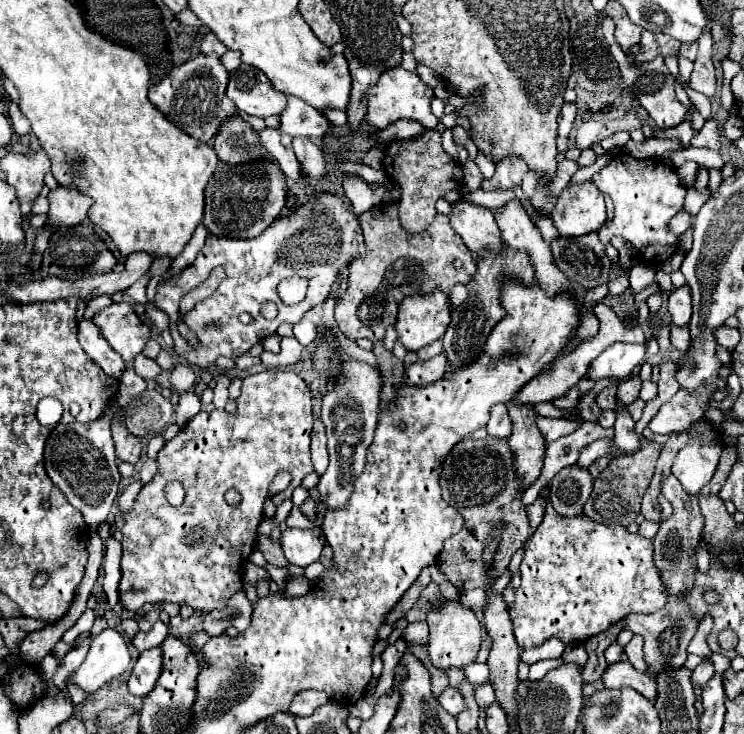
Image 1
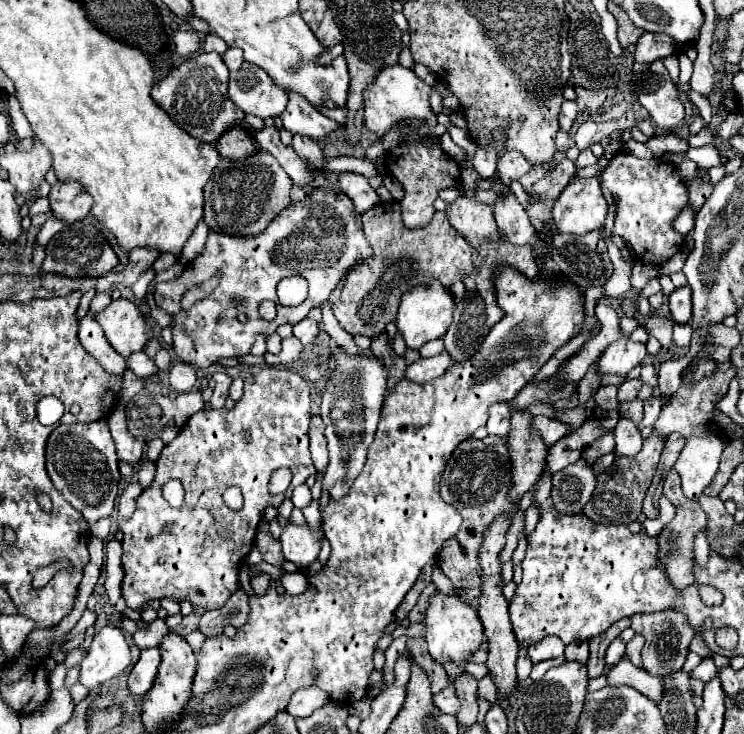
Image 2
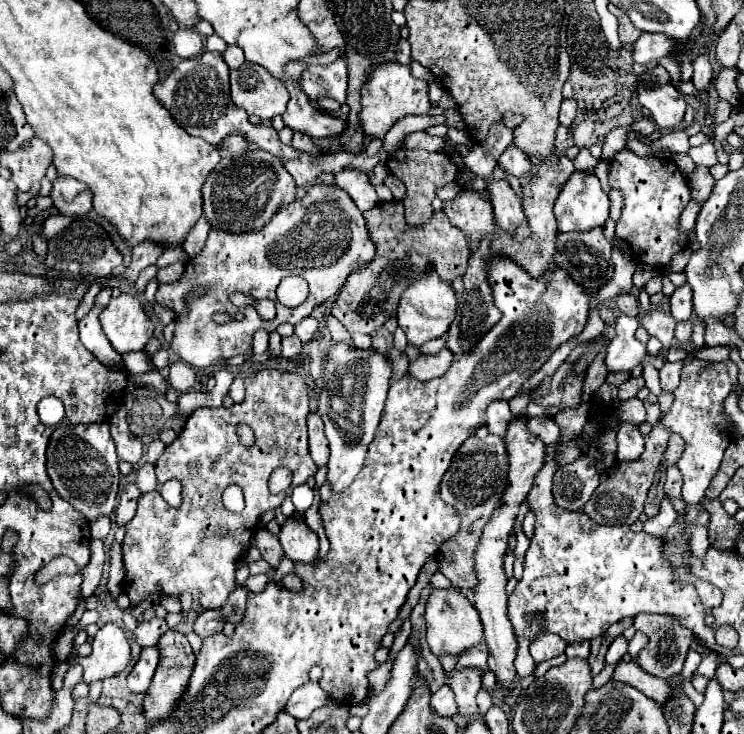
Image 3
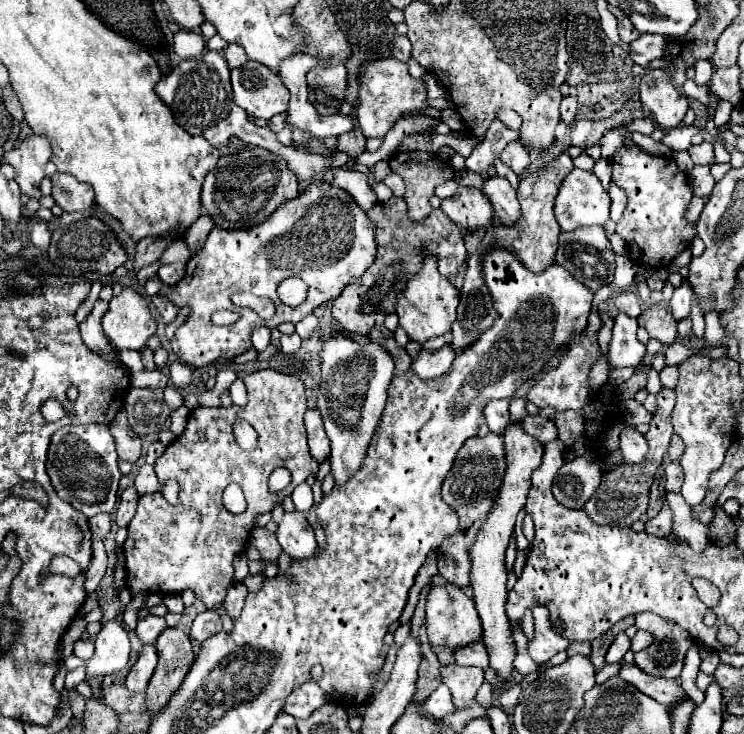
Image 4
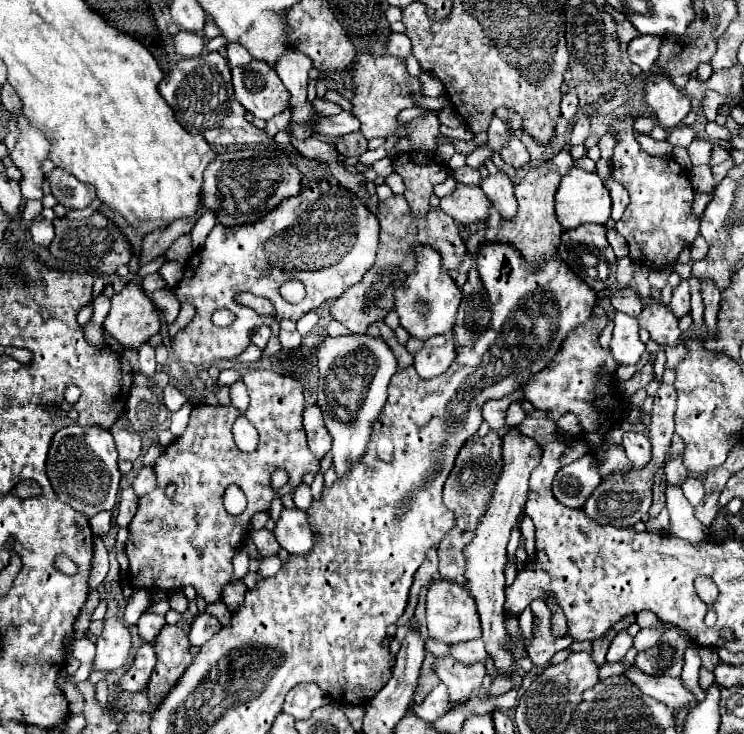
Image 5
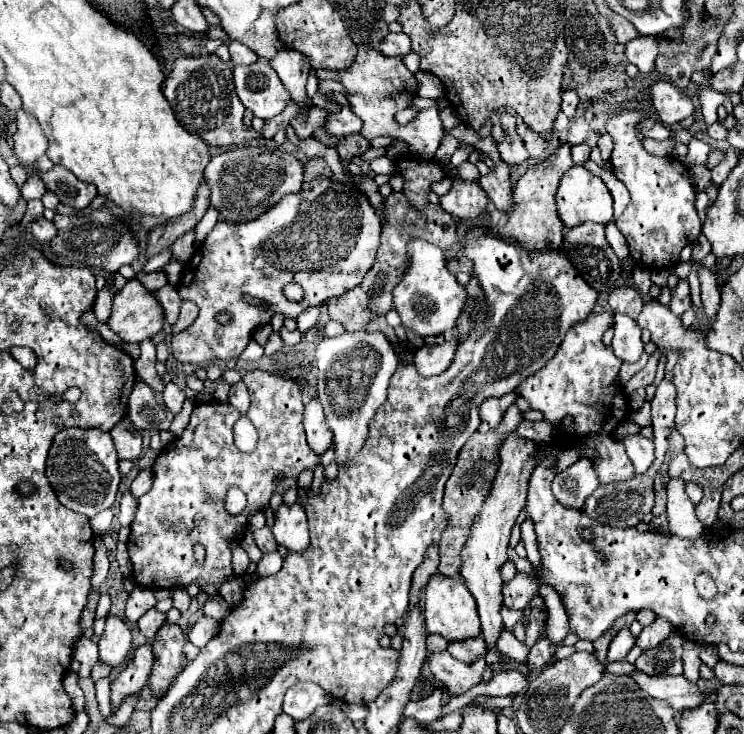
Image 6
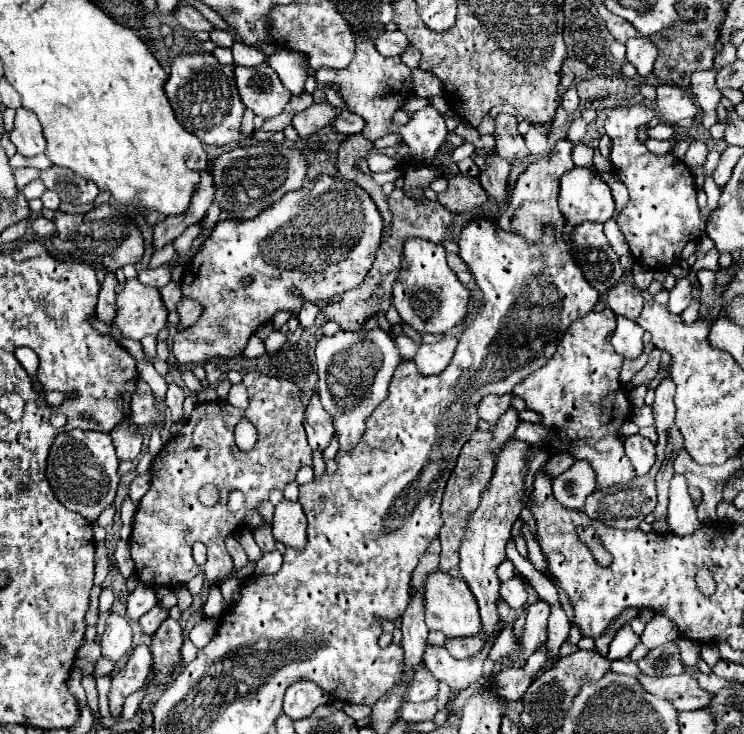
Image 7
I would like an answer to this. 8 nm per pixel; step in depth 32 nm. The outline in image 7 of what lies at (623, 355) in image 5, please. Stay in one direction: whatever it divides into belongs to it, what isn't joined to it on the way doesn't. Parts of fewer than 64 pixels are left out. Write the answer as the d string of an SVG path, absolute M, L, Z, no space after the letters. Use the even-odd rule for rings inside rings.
M622 316L618 318L618 326L612 336L612 346L614 350L624 356L624 358L636 358L642 354L642 326L632 320L624 320Z

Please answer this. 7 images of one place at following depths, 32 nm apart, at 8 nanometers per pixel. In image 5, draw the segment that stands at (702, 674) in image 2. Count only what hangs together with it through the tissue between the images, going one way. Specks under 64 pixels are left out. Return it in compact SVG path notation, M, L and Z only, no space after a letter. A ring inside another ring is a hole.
M708 646L700 648L700 658L702 658L702 666L706 666L708 670L714 670L716 664L720 662L720 658L718 658L718 650L708 648Z

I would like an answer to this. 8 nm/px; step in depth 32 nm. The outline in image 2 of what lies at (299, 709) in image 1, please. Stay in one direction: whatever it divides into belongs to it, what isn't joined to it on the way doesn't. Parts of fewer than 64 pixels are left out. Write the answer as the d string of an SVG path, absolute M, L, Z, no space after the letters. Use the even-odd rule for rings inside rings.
M318 686L300 688L298 692L292 694L286 712L292 714L294 718L308 718L316 708L324 706L328 700L330 700L330 696L326 692L322 692Z

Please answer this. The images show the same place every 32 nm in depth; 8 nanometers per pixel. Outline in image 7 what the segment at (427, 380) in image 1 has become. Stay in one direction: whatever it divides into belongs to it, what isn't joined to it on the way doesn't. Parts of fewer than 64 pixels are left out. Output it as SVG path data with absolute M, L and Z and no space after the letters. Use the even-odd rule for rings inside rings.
M444 336L436 344L422 344L414 362L420 368L420 372L426 374L426 376L440 374L442 368L450 364L456 344L458 344L456 336Z

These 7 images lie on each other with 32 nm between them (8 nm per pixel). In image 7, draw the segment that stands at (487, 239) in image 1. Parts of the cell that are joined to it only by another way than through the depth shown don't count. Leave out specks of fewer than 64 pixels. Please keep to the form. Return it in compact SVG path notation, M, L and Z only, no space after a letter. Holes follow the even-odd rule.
M462 172L448 176L448 188L438 194L438 200L450 212L468 212L474 214L484 202L488 202L488 194L480 186L478 176L466 176Z

